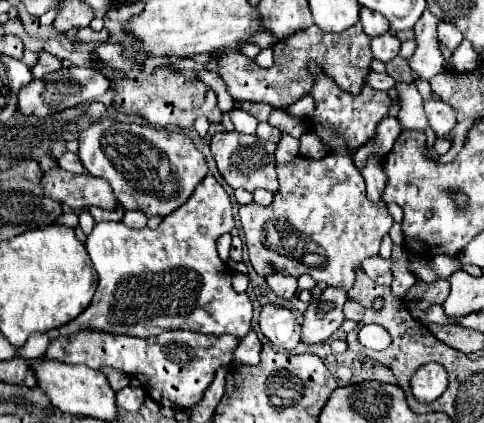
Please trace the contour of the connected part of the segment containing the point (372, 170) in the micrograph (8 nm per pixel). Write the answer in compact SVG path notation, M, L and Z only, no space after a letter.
M369 155L363 169L361 169L361 175L367 185L367 199L371 203L381 203L383 191L387 187L387 175L383 171L383 157Z

